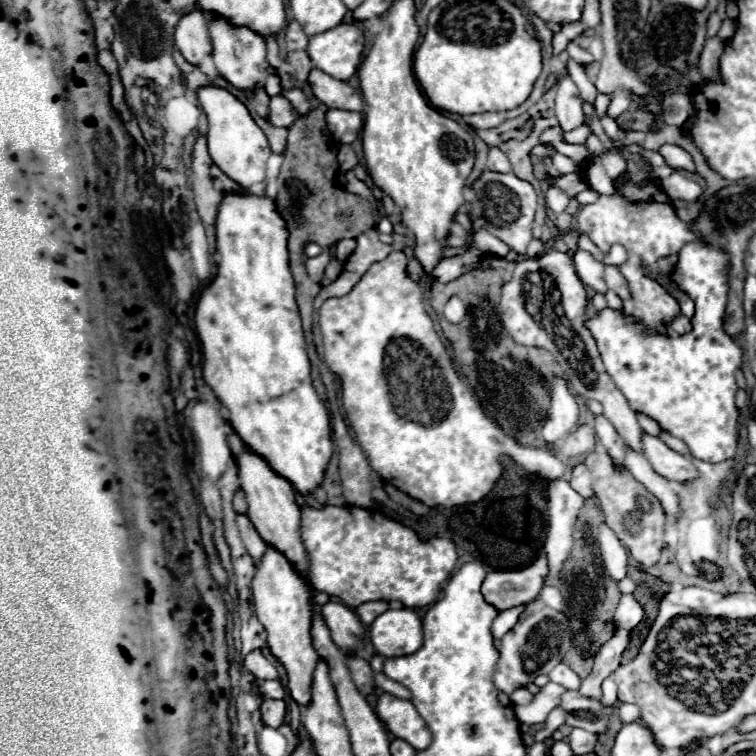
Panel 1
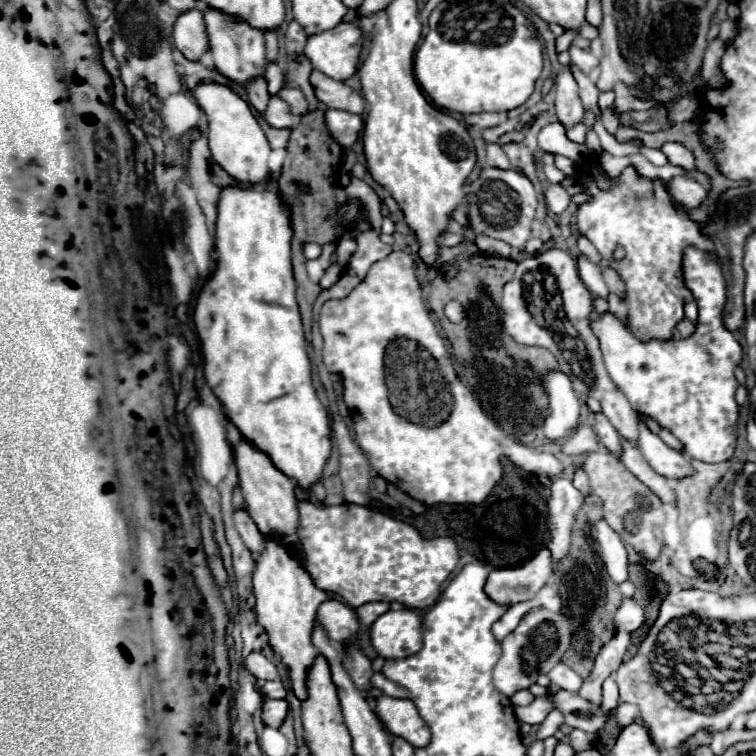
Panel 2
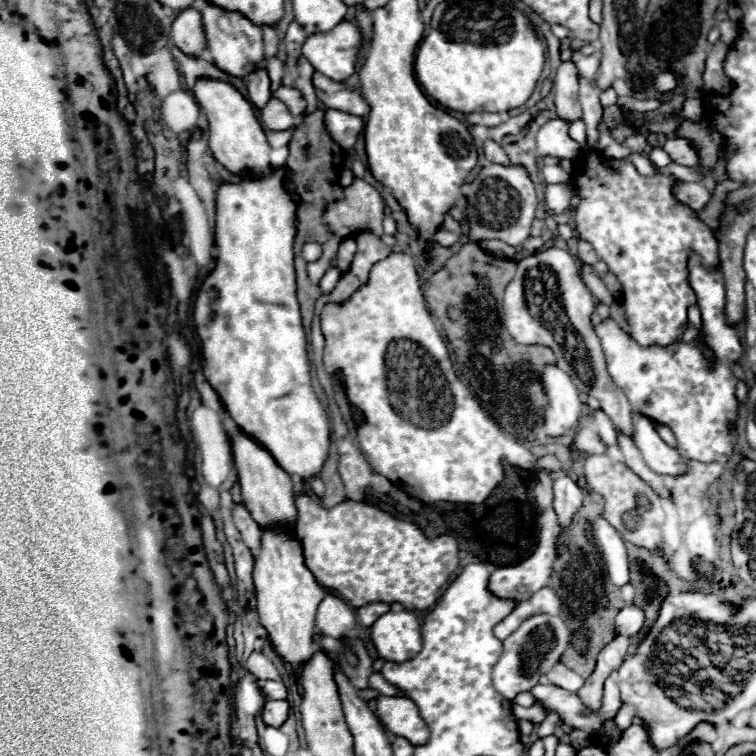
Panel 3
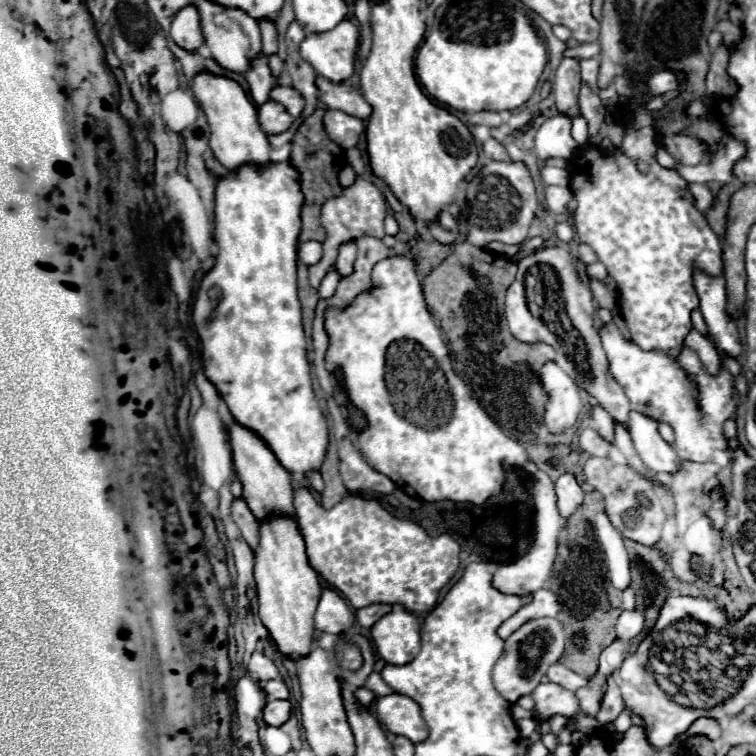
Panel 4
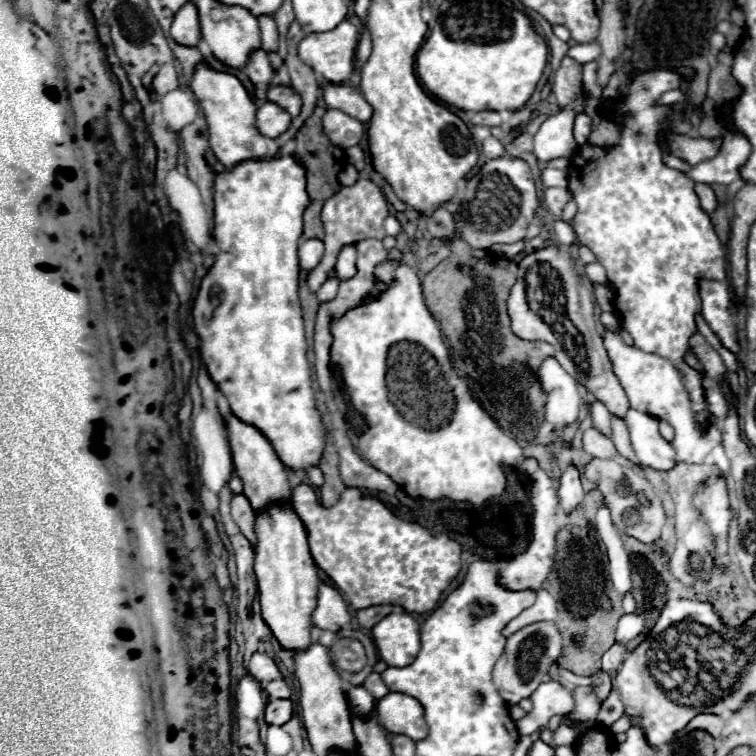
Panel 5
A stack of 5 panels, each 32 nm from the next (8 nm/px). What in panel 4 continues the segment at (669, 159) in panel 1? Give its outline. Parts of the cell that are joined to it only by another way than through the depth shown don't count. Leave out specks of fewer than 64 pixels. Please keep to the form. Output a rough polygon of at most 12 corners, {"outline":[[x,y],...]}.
{"outline":[[674,134],[664,148],[678,164],[700,164],[706,148],[700,140]]}

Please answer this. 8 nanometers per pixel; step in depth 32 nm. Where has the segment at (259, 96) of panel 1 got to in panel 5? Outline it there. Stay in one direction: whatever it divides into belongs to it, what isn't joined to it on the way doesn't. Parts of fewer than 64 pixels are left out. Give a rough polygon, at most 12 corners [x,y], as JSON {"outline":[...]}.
{"outline":[[256,50],[244,74],[258,100],[266,100],[274,70],[264,50]]}

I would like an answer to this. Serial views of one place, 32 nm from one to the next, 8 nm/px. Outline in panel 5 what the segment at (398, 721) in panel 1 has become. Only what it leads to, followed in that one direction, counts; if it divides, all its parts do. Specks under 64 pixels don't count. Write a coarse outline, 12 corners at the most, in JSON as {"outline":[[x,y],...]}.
{"outline":[[390,692],[376,702],[378,722],[414,742],[428,736],[422,704]]}

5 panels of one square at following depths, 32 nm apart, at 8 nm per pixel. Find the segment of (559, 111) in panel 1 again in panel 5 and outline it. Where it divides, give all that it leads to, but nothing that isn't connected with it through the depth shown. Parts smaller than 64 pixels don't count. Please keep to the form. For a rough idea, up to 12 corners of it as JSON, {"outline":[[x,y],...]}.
{"outline":[[564,58],[552,92],[558,106],[572,104],[582,88],[582,66]]}

